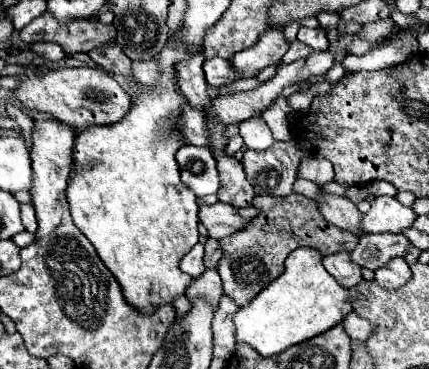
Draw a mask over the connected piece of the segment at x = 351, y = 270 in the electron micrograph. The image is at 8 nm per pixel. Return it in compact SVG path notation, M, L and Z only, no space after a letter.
M349 252L331 254L323 258L327 271L344 287L352 287L362 280L361 267L351 260Z

